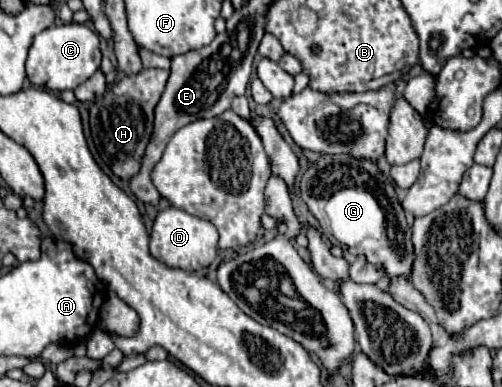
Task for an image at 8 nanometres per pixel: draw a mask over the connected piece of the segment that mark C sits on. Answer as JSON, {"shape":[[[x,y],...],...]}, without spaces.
{"shape":[[[71,22],[45,28],[33,38],[27,56],[27,78],[31,80],[33,86],[43,86],[53,92],[75,90],[81,82],[85,82],[95,74],[99,64],[101,64],[101,52],[97,32],[87,28],[85,24]]]}

